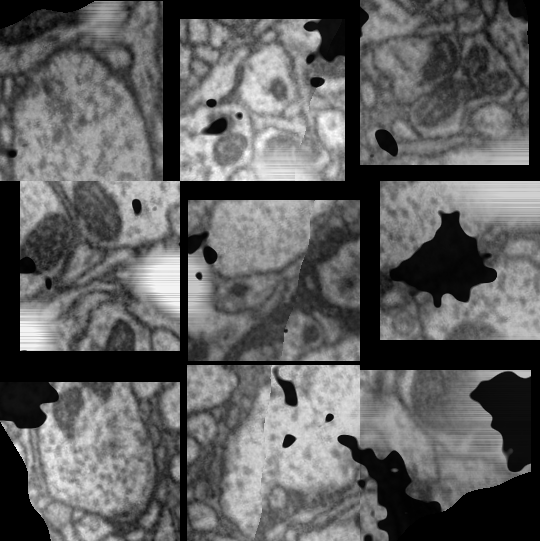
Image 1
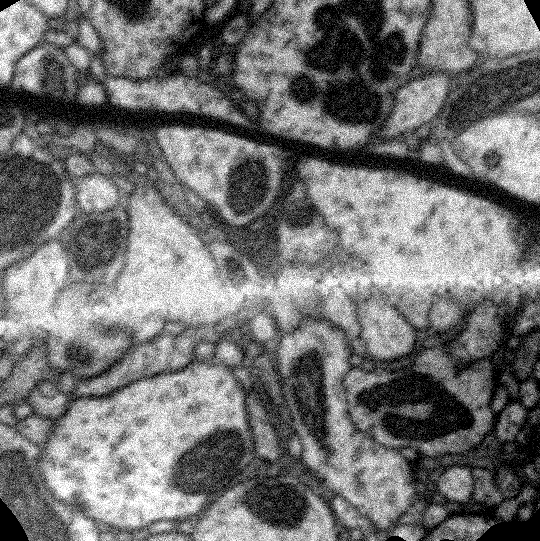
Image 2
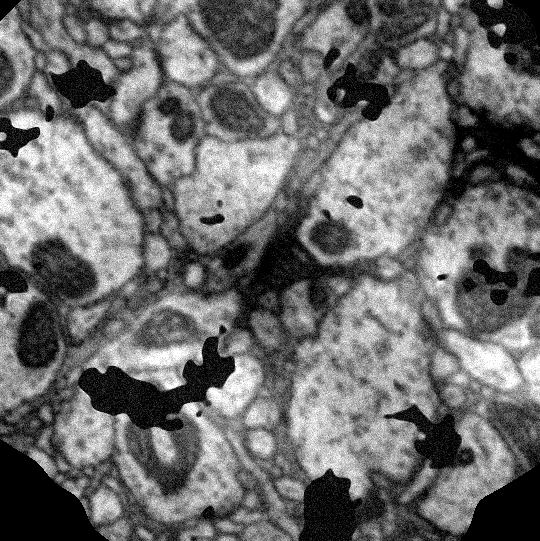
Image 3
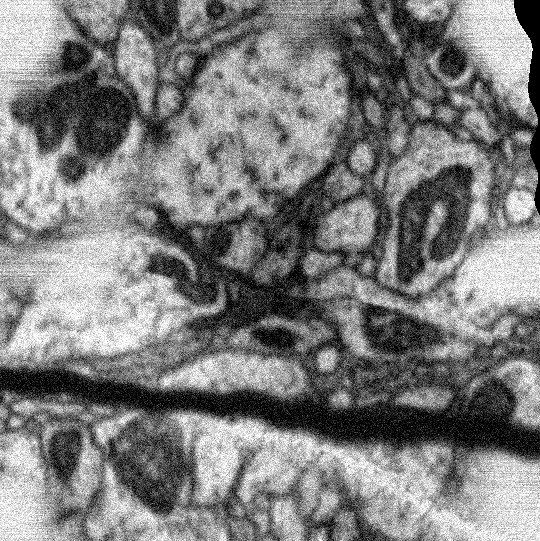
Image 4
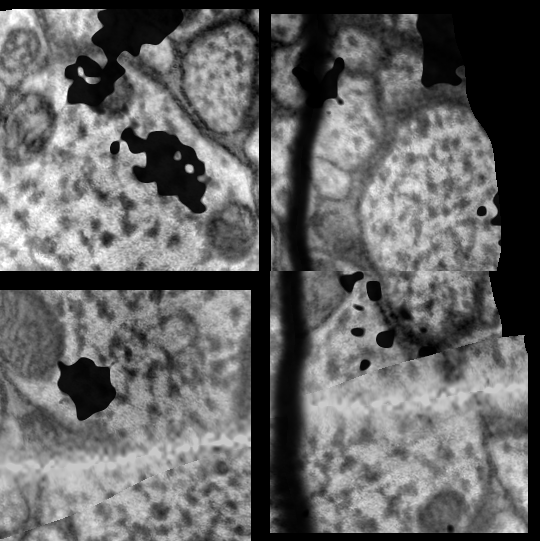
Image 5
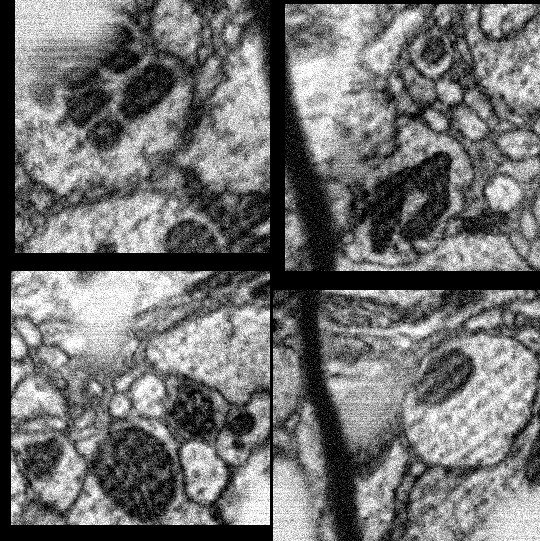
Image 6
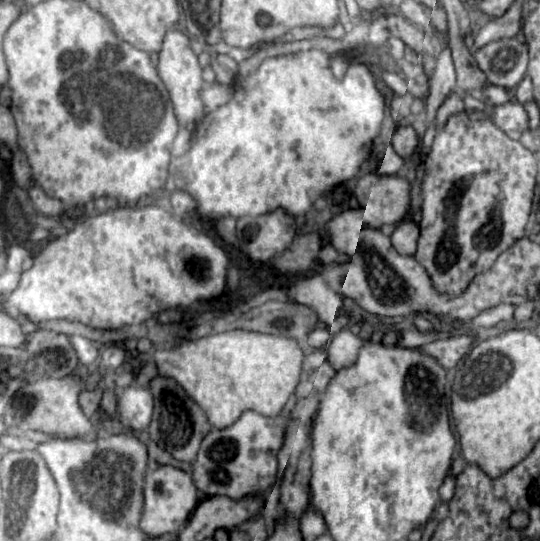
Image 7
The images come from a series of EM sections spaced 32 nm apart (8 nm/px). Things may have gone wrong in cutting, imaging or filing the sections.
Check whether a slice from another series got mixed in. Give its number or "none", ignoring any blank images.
5

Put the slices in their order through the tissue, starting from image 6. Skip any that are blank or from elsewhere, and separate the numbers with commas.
6, 2, 4, 3, 7, 1

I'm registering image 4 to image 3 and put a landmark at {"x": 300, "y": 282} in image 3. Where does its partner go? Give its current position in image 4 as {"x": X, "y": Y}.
{"x": 225, "y": 262}

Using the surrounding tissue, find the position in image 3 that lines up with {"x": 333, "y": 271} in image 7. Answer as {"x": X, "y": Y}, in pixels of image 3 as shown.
{"x": 233, "y": 331}

